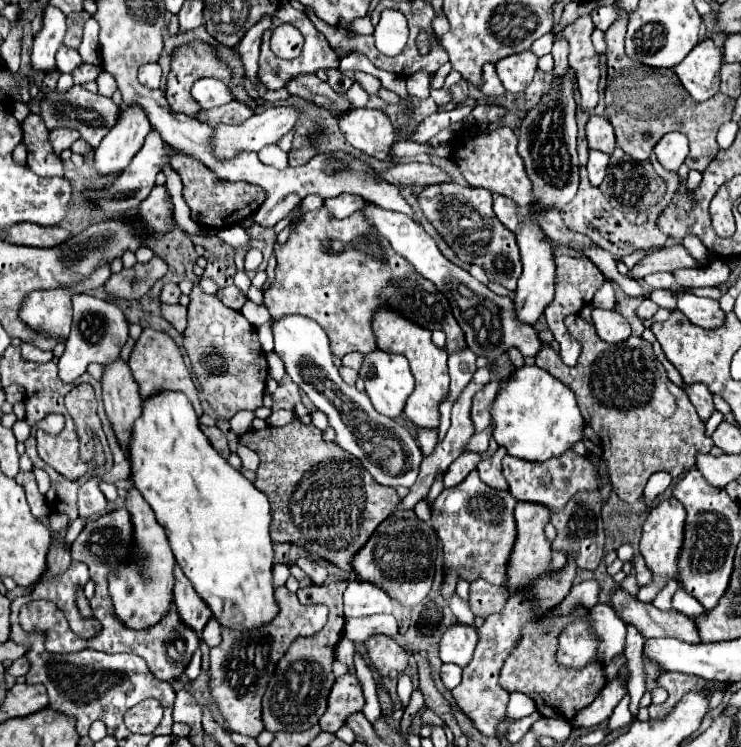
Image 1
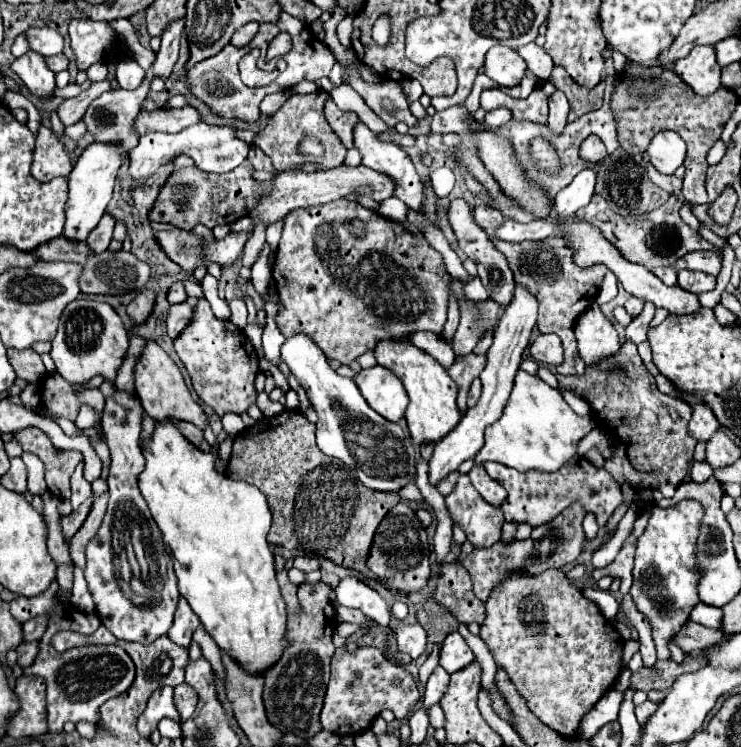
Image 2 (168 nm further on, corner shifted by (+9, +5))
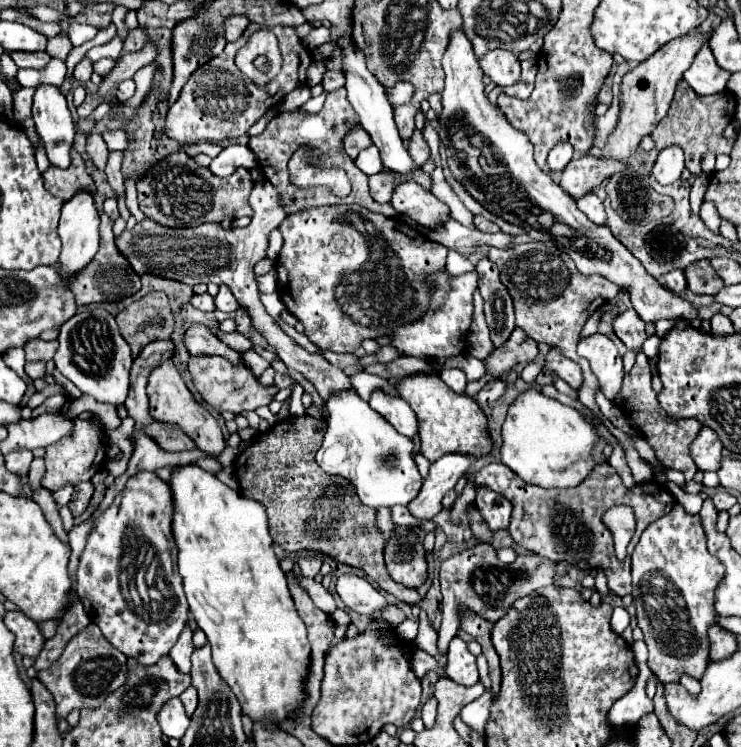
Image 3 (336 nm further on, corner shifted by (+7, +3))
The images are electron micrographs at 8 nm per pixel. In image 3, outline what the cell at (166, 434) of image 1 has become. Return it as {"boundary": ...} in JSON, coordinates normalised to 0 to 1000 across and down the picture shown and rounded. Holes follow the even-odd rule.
{"boundary":[[[266,621],[242,624],[228,648],[236,667],[233,715],[242,734],[242,768],[258,822],[285,862],[290,894],[320,932],[331,959],[358,972],[377,972],[395,961],[414,937],[412,910],[420,892],[420,862],[368,739],[360,688],[350,672],[328,667]]]}

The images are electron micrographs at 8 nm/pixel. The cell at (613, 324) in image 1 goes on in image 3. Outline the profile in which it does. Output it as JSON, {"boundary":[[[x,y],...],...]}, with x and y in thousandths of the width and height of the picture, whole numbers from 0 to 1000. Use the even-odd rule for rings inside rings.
{"boundary":[[[800,447],[795,452],[781,455],[779,474],[789,482],[795,482],[798,495],[808,506],[811,525],[819,530],[819,535],[830,535],[835,530],[838,514],[841,514],[841,482],[830,466],[830,461],[814,450]]]}

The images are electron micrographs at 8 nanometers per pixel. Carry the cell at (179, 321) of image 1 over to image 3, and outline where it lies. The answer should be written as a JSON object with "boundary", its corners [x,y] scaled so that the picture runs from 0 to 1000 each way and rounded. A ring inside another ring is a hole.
{"boundary":[[[260,434],[252,447],[250,447],[250,458],[255,466],[255,474],[269,474],[269,477],[301,477],[306,479],[314,490],[328,487],[325,471],[312,469],[306,461],[301,461],[290,447],[285,447],[285,442],[279,436],[271,434]]]}

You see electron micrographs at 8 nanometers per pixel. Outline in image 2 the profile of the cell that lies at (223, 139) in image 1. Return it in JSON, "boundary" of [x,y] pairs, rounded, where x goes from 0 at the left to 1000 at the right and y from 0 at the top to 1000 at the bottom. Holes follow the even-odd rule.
{"boundary":[[[260,166],[239,179],[225,177],[198,177],[188,185],[188,193],[174,203],[174,233],[182,244],[198,244],[217,222],[223,222],[236,209],[252,206],[263,214],[263,222],[277,230],[309,230],[323,222],[333,212],[336,195],[325,185],[320,185],[317,169],[285,169],[285,166]]]}

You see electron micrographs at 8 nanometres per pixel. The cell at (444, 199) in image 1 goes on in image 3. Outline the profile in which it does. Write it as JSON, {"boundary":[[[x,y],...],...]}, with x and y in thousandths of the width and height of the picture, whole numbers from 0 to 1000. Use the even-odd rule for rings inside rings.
{"boundary":[[[652,345],[644,353],[646,367],[646,391],[655,402],[655,428],[663,444],[665,463],[679,463],[692,439],[695,439],[695,420],[692,420],[692,402],[684,394],[684,386],[673,375],[673,361],[665,351]]]}

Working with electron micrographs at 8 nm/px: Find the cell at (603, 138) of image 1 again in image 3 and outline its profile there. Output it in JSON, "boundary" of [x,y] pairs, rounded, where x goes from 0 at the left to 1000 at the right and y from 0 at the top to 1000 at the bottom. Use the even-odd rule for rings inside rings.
{"boundary":[[[781,209],[773,212],[765,220],[765,228],[760,228],[754,249],[771,262],[771,265],[784,265],[795,257],[800,257],[814,241],[827,236],[835,228],[843,228],[846,220],[839,216],[816,214],[803,212],[803,209]]]}

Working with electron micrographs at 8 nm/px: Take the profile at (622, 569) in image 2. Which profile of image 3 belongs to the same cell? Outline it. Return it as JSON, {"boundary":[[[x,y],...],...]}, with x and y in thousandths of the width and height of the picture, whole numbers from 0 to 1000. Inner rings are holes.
{"boundary":[[[660,621],[649,632],[641,635],[638,640],[641,653],[660,653],[676,664],[682,664],[690,677],[690,701],[687,701],[687,715],[690,720],[703,728],[709,736],[727,742],[733,747],[741,747],[746,752],[765,752],[773,758],[781,758],[787,766],[798,766],[806,760],[816,763],[819,782],[825,793],[833,798],[846,798],[852,795],[852,750],[846,747],[843,752],[835,752],[830,747],[827,736],[827,718],[811,699],[814,685],[822,677],[830,675],[846,675],[854,680],[857,693],[860,693],[860,712],[849,728],[849,739],[862,726],[865,712],[892,691],[903,688],[908,683],[911,664],[903,661],[897,648],[884,648],[884,645],[868,645],[865,651],[843,653],[833,629],[825,621],[811,621],[798,632],[798,640],[792,645],[784,645],[776,653],[727,653],[706,645],[692,629],[687,629],[682,621]]]}

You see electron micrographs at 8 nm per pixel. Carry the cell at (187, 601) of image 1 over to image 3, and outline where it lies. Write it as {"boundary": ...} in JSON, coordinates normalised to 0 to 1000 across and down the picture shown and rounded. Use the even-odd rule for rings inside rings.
{"boundary":[[[250,838],[247,849],[242,851],[242,859],[231,867],[231,876],[228,876],[228,881],[231,881],[233,889],[236,889],[236,894],[239,894],[242,900],[247,900],[247,902],[255,902],[255,897],[258,897],[258,876],[260,876],[258,851],[260,851],[258,841]]]}

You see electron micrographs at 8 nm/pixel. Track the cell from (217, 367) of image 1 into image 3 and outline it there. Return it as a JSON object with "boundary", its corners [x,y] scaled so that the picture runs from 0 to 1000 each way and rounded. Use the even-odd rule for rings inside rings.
{"boundary":[[[258,477],[255,482],[255,498],[260,503],[260,514],[271,533],[287,544],[293,552],[309,549],[314,554],[323,554],[328,549],[344,549],[350,544],[363,544],[368,530],[377,525],[371,517],[352,517],[339,495],[333,490],[312,490],[304,479],[296,477]]]}

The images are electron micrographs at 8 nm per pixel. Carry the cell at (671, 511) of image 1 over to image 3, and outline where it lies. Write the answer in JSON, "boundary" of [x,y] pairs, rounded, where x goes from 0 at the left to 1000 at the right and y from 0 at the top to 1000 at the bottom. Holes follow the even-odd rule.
{"boundary":[[[919,675],[906,683],[906,688],[889,693],[873,704],[865,715],[862,728],[852,744],[854,750],[854,803],[860,811],[860,833],[868,843],[868,857],[876,867],[876,894],[895,913],[916,913],[922,902],[946,910],[957,889],[957,854],[954,843],[968,833],[965,819],[965,787],[978,774],[978,758],[962,747],[951,731],[951,715],[943,691],[924,685]]]}

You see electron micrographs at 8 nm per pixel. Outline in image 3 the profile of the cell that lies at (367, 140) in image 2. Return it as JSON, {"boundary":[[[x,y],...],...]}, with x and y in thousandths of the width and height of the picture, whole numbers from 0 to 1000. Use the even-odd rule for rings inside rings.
{"boundary":[[[563,244],[538,246],[528,273],[538,286],[555,289],[565,303],[574,305],[587,305],[609,292],[606,276],[587,265],[579,254],[574,254]]]}

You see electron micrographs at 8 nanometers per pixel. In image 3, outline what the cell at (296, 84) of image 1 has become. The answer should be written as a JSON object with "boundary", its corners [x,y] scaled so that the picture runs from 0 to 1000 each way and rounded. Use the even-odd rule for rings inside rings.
{"boundary":[[[484,169],[484,171],[476,171],[468,185],[466,185],[466,203],[471,206],[474,214],[482,212],[482,206],[493,198],[498,198],[503,190],[501,190],[501,182]]]}

